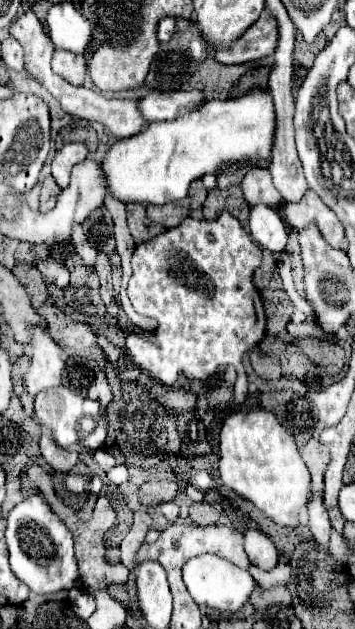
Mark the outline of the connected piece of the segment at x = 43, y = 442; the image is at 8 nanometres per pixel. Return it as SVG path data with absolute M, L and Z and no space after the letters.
M47 433L41 435L41 439L39 439L39 449L41 449L43 459L45 459L55 471L61 471L61 473L71 471L71 469L77 465L77 461L79 461L79 455L77 455L75 451L65 451L65 449L57 447Z

